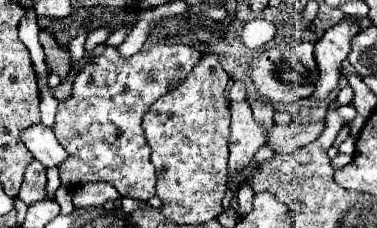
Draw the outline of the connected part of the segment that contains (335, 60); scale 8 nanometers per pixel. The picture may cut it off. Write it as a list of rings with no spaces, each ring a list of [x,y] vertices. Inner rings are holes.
[[[341,19],[335,27],[331,27],[317,43],[315,43],[315,61],[319,67],[319,79],[313,95],[307,97],[315,107],[327,101],[329,93],[337,87],[341,75],[341,63],[351,53],[351,39],[359,33],[359,27],[353,19]]]

